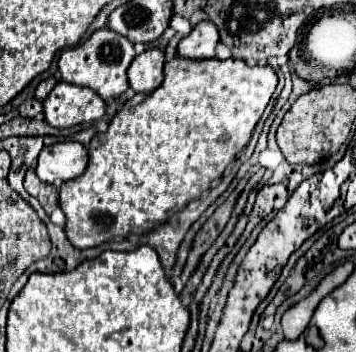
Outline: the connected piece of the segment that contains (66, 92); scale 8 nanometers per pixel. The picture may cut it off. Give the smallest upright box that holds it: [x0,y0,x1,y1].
[42,81,106,127]

